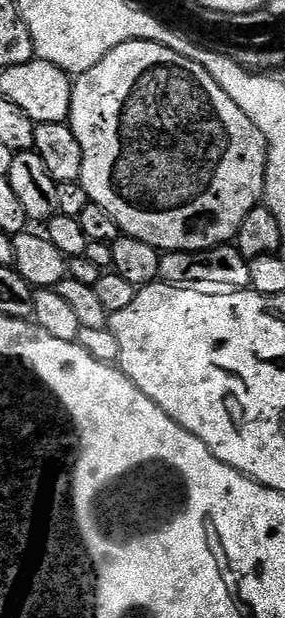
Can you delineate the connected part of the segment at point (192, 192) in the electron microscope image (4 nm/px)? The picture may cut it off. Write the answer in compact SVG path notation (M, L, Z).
M133 41L121 44L117 48L113 48L113 52L109 52L100 60L96 66L89 68L84 74L78 75L74 79L71 88L71 117L69 119L71 130L77 136L77 144L81 144L81 152L83 153L83 167L81 168L81 176L79 181L82 182L85 192L90 201L101 204L101 208L105 208L105 212L109 212L109 216L113 216L113 220L117 220L120 231L126 237L136 238L137 240L145 240L145 244L149 244L154 250L166 252L169 250L180 250L181 252L197 252L198 250L208 250L214 246L226 246L237 236L237 232L241 228L241 223L245 221L245 216L249 216L249 212L253 212L253 208L260 205L265 198L265 187L267 184L267 141L263 133L249 120L249 116L245 116L245 112L241 112L241 108L237 108L237 104L233 104L230 96L221 88L221 84L217 84L217 80L213 80L213 76L209 76L209 72L201 64L197 64L193 60L189 60L185 56L181 56L177 52L173 52L173 48L163 46L160 42L141 42Z

